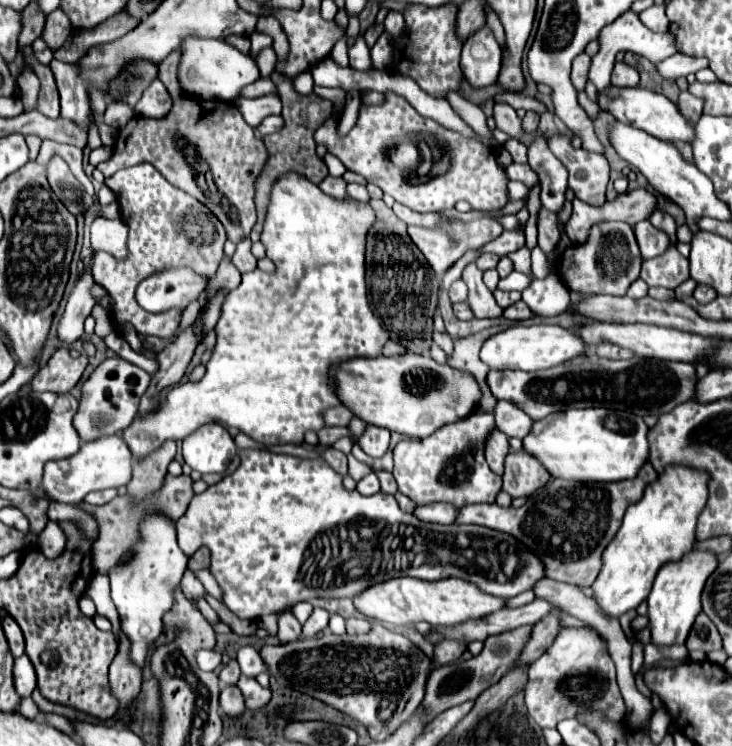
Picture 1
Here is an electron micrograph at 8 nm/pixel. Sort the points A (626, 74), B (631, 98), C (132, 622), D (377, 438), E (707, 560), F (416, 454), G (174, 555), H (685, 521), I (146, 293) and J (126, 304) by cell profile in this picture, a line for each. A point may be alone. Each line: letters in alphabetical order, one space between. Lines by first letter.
A
B
C G
D
E
F
H
I
J

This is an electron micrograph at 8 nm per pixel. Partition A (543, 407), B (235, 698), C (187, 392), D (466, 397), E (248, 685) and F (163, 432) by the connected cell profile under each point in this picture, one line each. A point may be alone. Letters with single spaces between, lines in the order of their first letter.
A
B
C F
D
E

